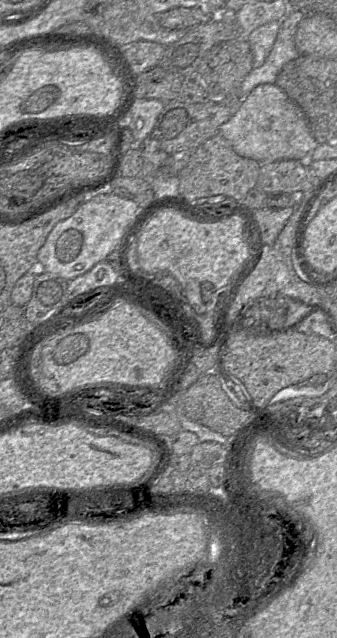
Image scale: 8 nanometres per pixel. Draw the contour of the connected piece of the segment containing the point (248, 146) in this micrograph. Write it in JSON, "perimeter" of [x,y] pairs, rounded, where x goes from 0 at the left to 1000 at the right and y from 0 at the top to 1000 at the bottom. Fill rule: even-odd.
{"perimeter":[[[819,132],[757,136],[718,157],[700,177],[650,201],[647,210],[680,221],[709,245],[769,255],[831,251],[911,252],[947,227],[923,208],[896,171]]]}

